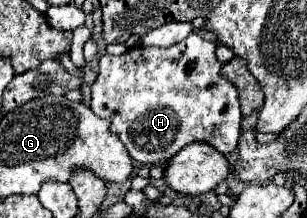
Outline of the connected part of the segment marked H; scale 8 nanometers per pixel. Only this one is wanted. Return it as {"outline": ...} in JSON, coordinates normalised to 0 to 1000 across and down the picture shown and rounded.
{"outline":[[[638,147],[547,220],[436,211],[391,257],[339,248],[326,266],[326,339],[300,394],[293,495],[313,532],[365,560],[365,606],[391,624],[423,716],[476,761],[560,725],[625,651],[671,651],[717,706],[769,688],[782,624],[782,468],[762,394],[717,349],[723,294],[704,275],[704,202],[651,174]]]}

